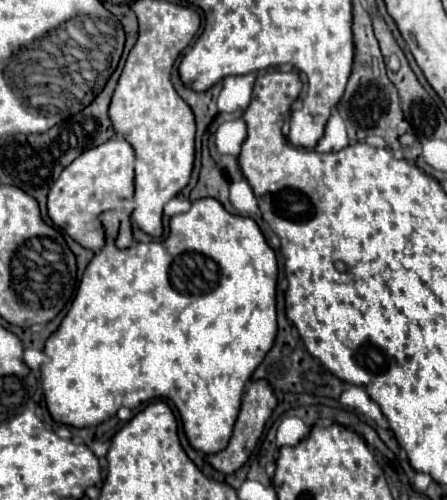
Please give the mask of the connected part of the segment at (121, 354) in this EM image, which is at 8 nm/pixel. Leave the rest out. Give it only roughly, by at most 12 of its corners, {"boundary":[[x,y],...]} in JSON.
{"boundary":[[199,198],[93,256],[51,418],[165,398],[221,452],[277,334],[259,226]]}

